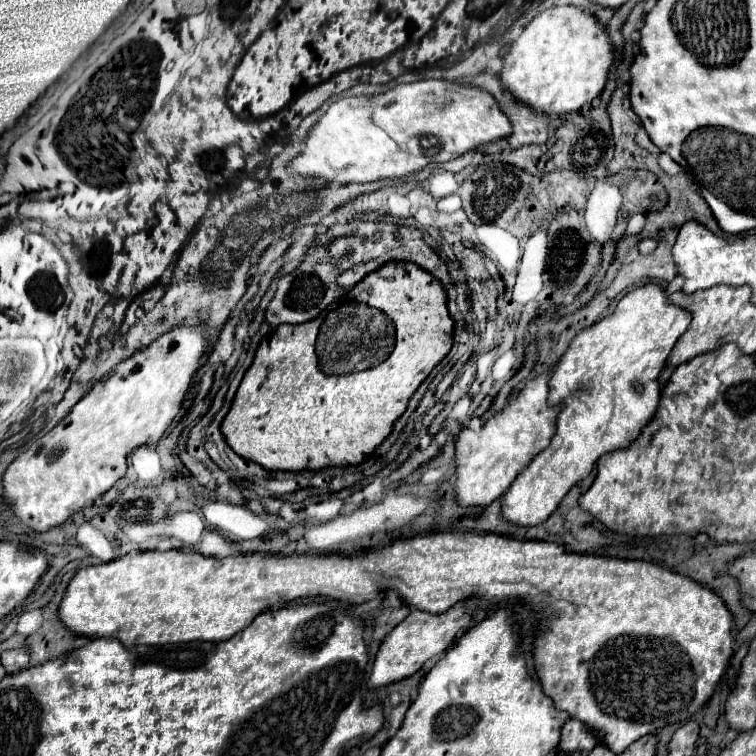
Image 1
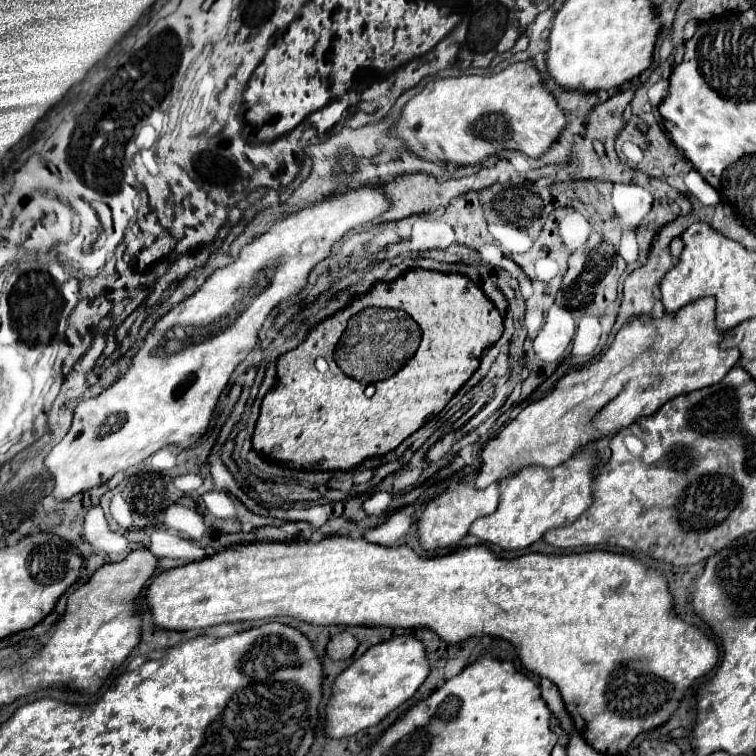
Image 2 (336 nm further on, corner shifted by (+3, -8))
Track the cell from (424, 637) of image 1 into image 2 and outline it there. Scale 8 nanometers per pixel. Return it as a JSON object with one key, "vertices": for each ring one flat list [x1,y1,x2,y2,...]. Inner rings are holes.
{"vertices":[[394,637,392,641,370,647,362,657,352,661,332,683,332,697,326,703,326,723,324,723,326,737,342,739,342,737,356,735,362,729,378,725,392,709,400,707,418,691,418,687,424,683,428,673,430,673,430,665,426,659,426,651,416,637]]}

